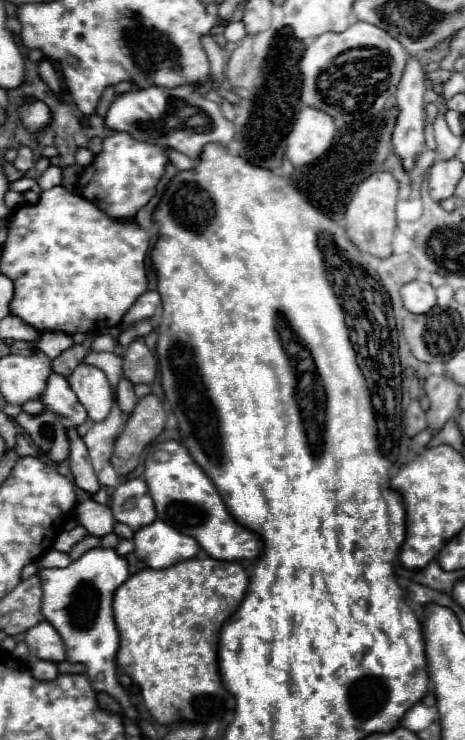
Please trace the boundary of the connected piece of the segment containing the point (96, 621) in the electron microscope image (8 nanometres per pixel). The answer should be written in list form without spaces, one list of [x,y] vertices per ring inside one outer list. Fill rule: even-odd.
[[[90,548],[86,554],[82,554],[78,560],[72,560],[66,568],[42,568],[38,572],[42,582],[42,614],[44,618],[58,630],[58,634],[64,640],[66,646],[66,658],[72,664],[84,664],[86,676],[90,678],[90,684],[96,692],[110,694],[122,708],[130,708],[130,696],[128,692],[118,684],[116,678],[116,650],[118,650],[118,630],[112,616],[112,598],[120,584],[124,584],[130,576],[128,572],[128,560],[124,556],[118,556],[114,548]],[[84,584],[84,600],[78,598],[78,592]]]

